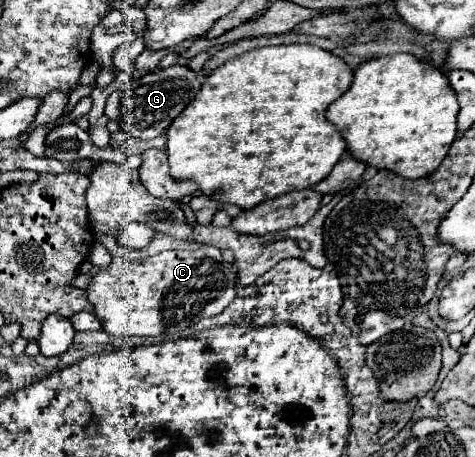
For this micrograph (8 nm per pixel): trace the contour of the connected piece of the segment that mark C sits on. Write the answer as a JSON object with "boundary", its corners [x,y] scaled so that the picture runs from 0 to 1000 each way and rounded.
{"boundary":[[[427,534],[415,547],[352,547],[314,565],[293,565],[284,547],[267,560],[238,565],[238,573],[200,595],[187,626],[179,630],[183,656],[196,665],[196,687],[208,696],[217,722],[238,735],[335,735],[335,731],[368,731],[406,713],[423,696],[457,691],[474,678],[495,643],[491,617],[499,617],[499,600],[491,595],[491,578],[469,573],[465,547]]]}

